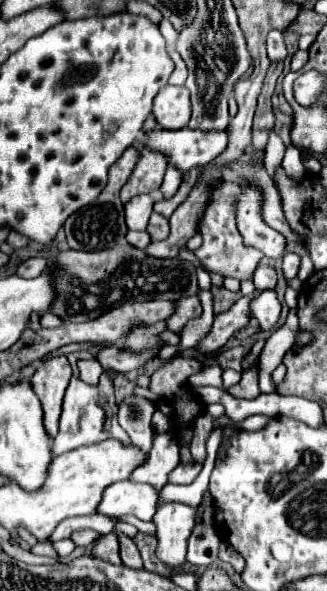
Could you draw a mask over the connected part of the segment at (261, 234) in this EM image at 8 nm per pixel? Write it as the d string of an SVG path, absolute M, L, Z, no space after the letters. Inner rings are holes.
M241 182L241 196L237 198L237 228L245 238L247 246L261 250L267 258L281 258L287 240L281 232L271 230L261 218L261 194Z

